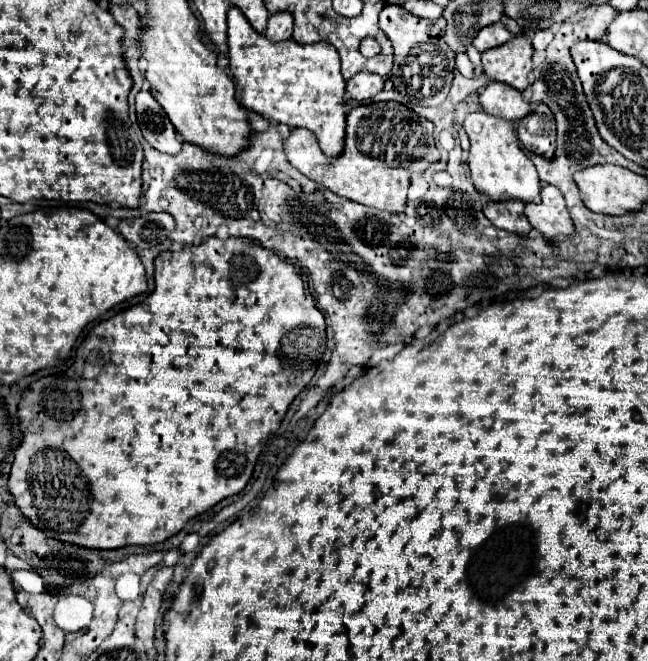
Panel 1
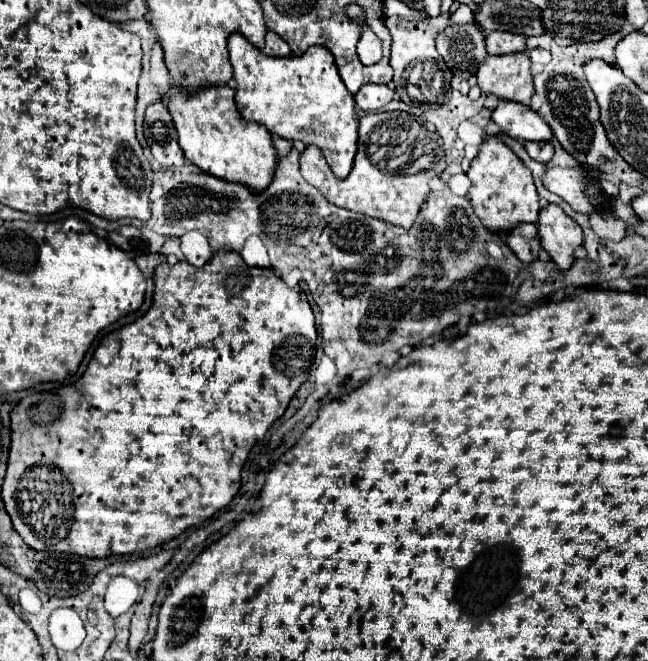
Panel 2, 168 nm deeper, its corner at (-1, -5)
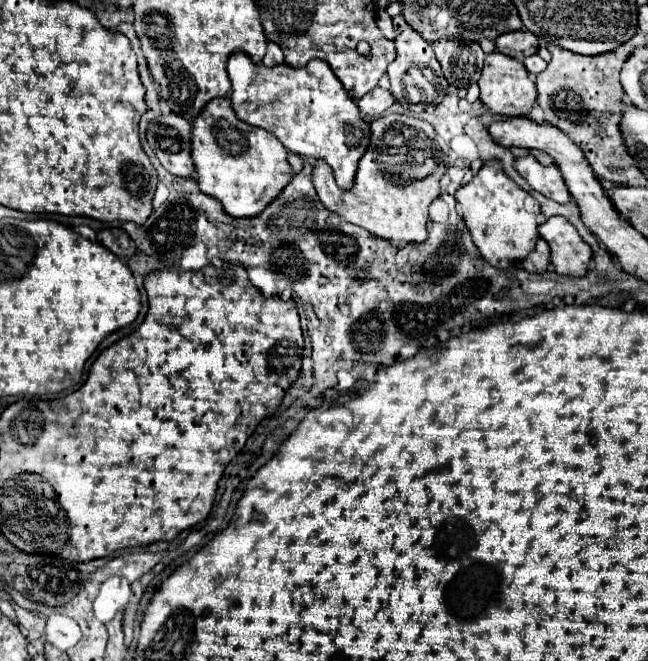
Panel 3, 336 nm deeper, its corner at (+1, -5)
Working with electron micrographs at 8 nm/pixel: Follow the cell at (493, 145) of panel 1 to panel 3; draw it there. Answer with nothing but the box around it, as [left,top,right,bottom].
[455,159,539,269]

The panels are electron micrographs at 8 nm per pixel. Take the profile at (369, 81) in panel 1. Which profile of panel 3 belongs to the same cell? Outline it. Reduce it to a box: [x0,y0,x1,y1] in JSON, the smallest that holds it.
[357,87,395,117]

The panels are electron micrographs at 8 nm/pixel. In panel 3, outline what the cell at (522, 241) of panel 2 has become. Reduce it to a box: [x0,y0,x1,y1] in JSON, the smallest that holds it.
[521,239,549,273]

